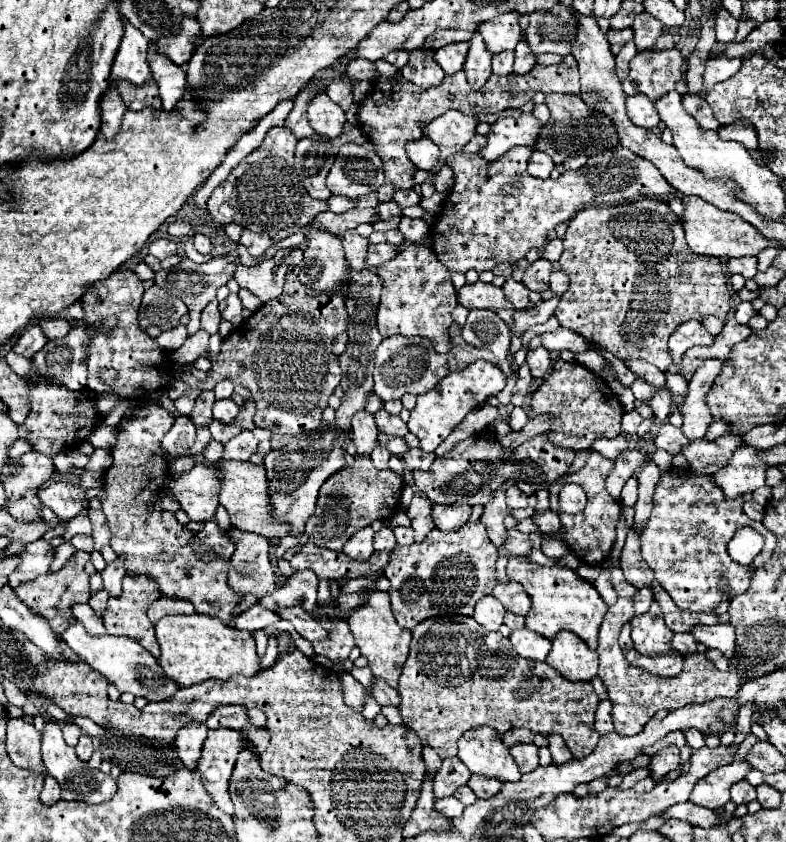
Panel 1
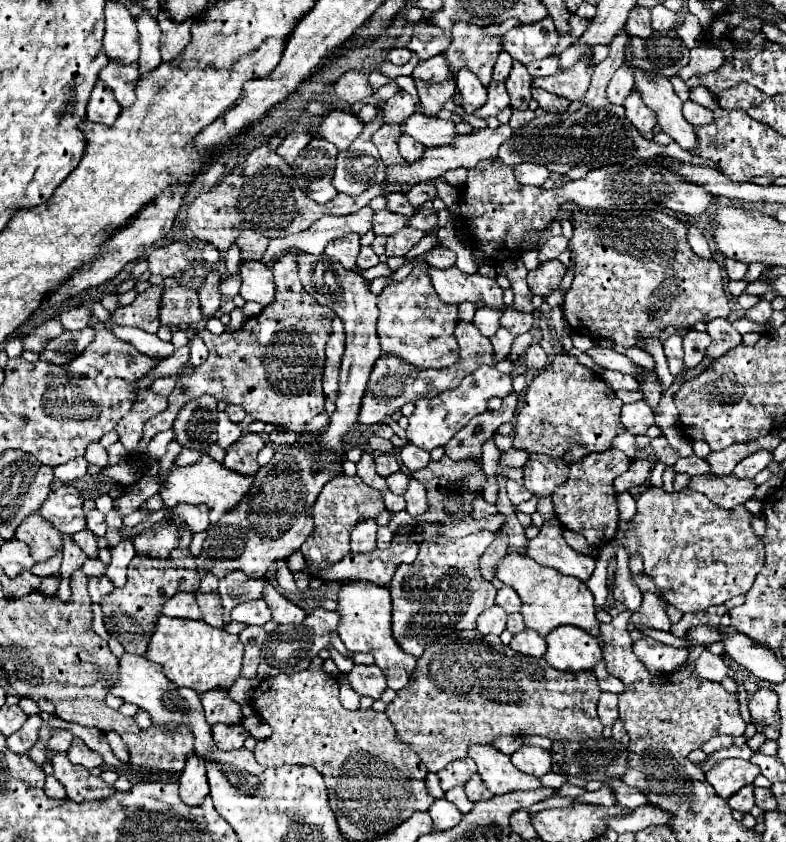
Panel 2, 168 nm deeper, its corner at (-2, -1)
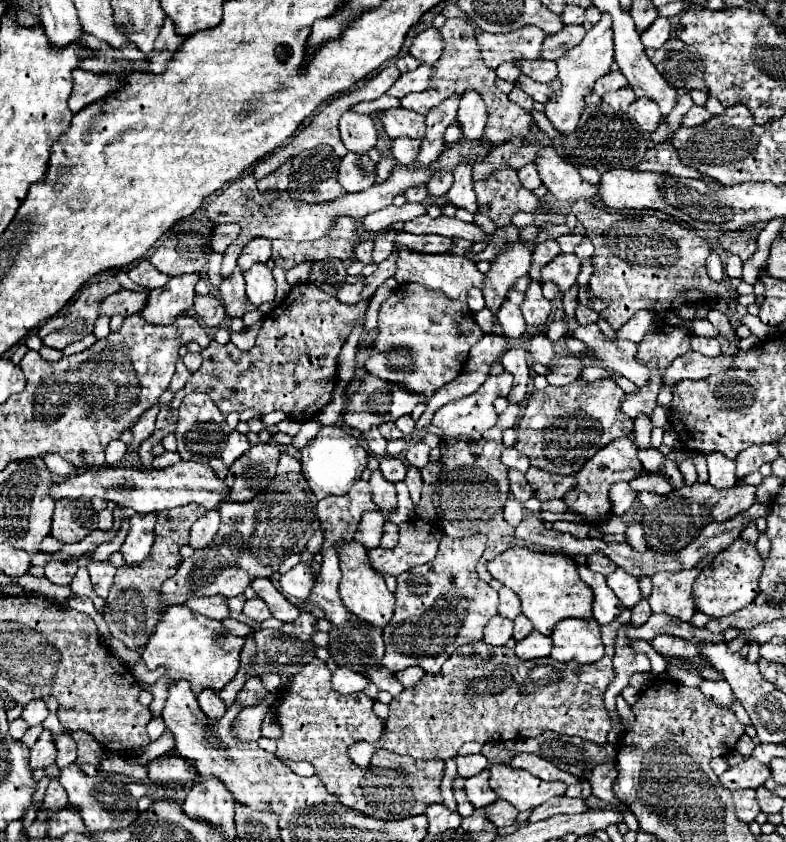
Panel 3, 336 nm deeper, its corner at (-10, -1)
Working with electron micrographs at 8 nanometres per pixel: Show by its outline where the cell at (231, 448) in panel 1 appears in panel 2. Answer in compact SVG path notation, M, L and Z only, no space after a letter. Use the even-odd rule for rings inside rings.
M244 434L240 442L234 442L224 458L224 466L230 470L236 470L240 474L256 474L258 472L258 462L256 454L264 446L264 440L258 434Z

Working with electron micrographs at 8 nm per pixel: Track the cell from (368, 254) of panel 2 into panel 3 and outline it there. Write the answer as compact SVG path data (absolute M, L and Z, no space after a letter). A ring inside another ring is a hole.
M368 238L368 240L364 240L364 242L360 242L358 246L356 246L356 250L354 250L354 258L356 260L360 260L360 262L364 262L364 264L370 264L372 260L372 248L374 248L374 242Z

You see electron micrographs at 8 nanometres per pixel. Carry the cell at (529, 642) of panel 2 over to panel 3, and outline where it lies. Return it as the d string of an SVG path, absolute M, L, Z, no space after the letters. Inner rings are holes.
M534 630L528 638L516 642L516 656L520 660L534 660L534 658L544 658L548 656L552 650L552 638L550 636L542 636L538 630Z

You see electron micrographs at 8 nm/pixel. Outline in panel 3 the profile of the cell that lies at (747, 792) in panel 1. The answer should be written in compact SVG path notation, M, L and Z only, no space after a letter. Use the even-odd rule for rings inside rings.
M738 790L738 792L732 792L732 798L734 798L734 810L736 810L738 820L744 824L754 822L756 814L760 812L758 802L756 802L756 792L754 790Z

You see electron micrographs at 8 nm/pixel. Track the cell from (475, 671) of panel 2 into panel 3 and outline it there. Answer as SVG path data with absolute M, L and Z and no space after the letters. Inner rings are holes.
M482 640L472 646L460 646L452 658L448 658L438 674L424 674L424 678L414 686L402 690L390 702L390 716L384 724L384 734L378 742L380 748L406 754L420 760L454 758L458 748L467 742L506 742L518 738L540 736L546 730L580 736L594 744L604 744L606 734L610 732L610 718L604 708L604 692L614 678L612 668L614 646L606 644L606 654L594 664L574 664L574 662L556 662L552 658L520 660L506 646L488 646Z

